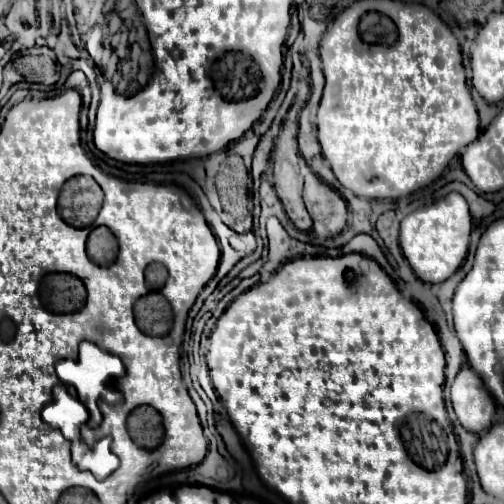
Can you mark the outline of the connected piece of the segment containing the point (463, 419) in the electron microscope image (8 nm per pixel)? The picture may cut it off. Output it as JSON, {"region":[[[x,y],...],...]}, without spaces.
{"region":[[[464,365],[452,383],[452,405],[460,425],[472,433],[490,427],[496,411],[492,395],[470,365]]]}

